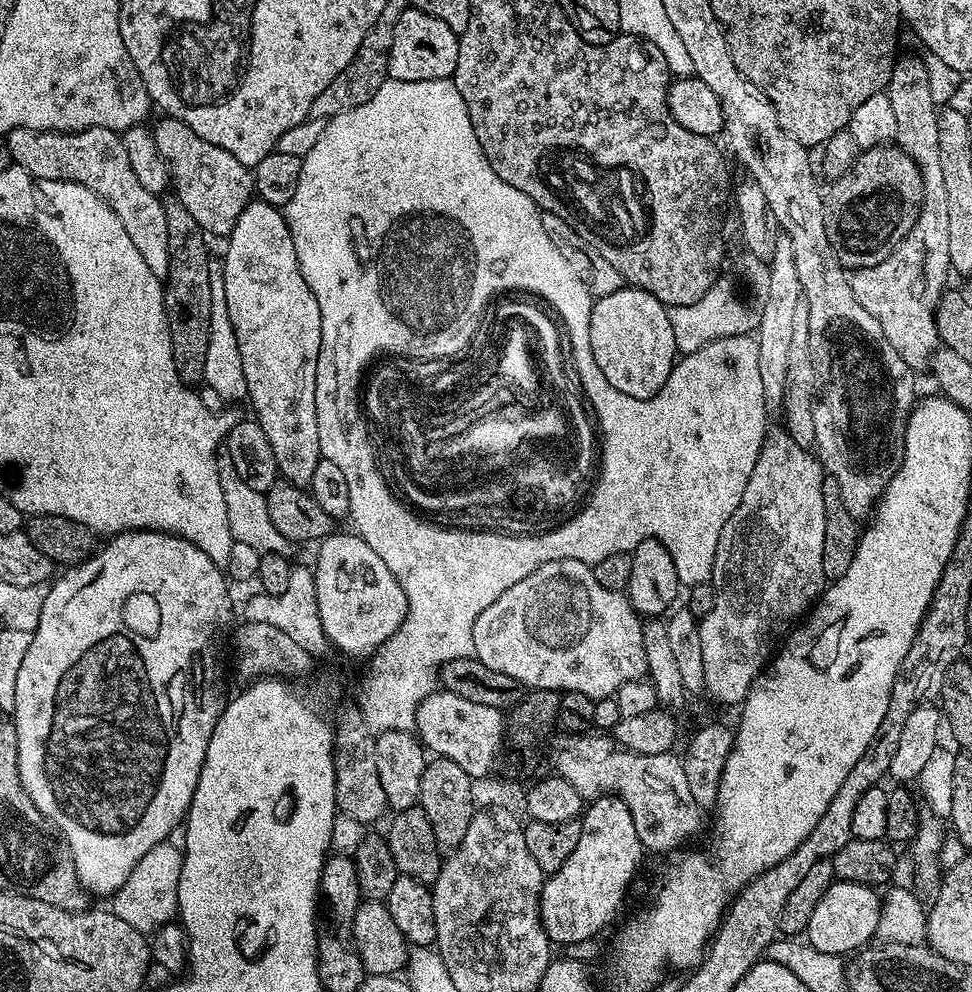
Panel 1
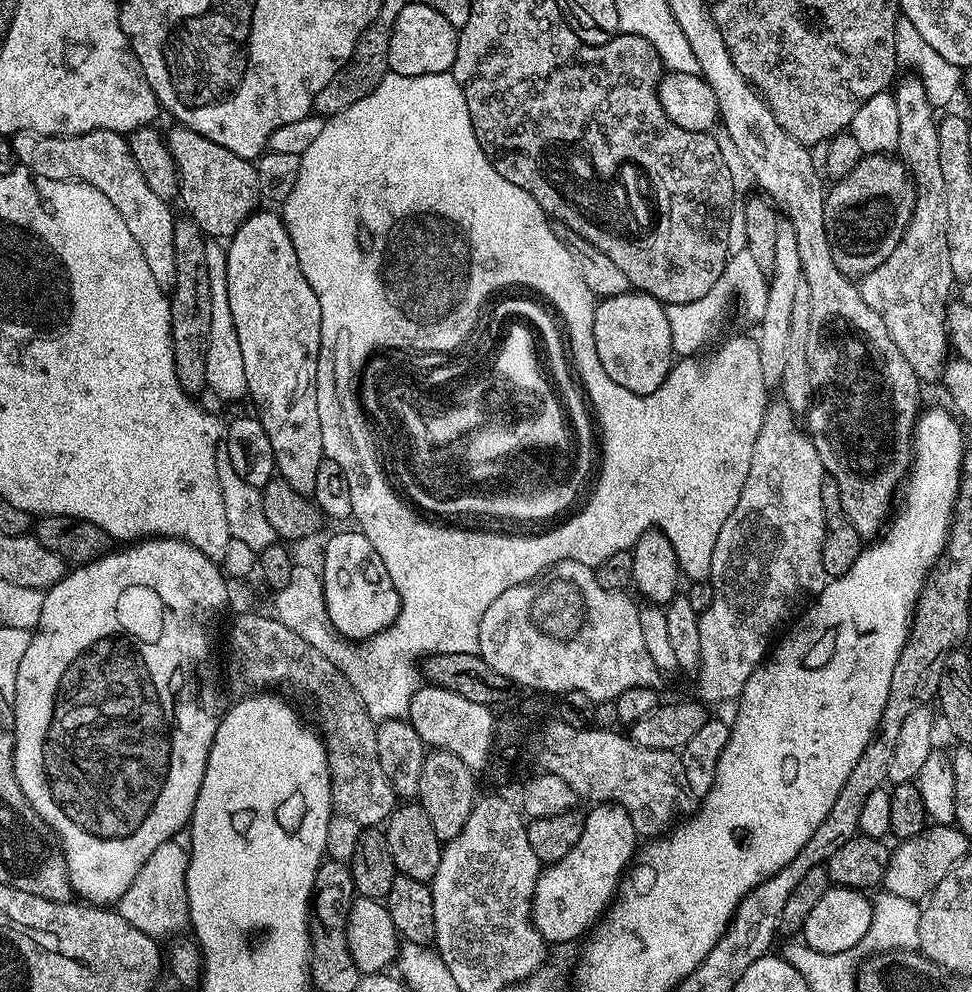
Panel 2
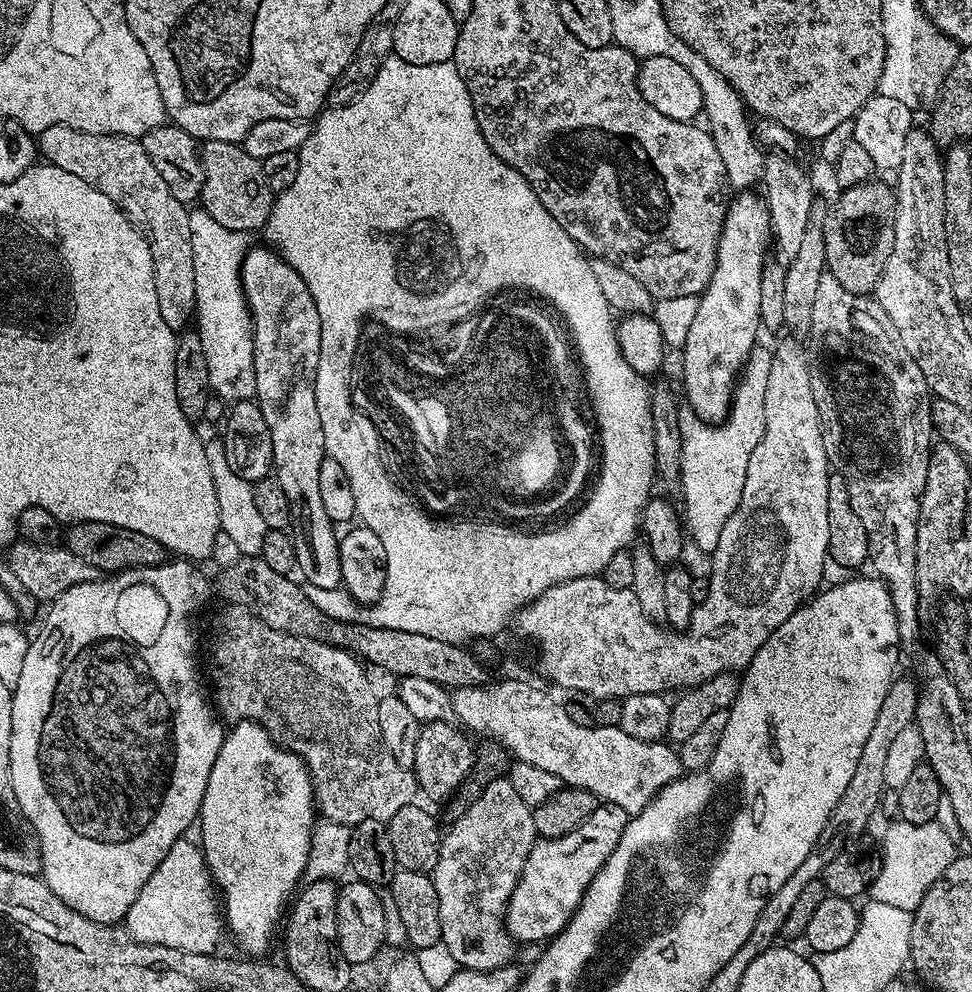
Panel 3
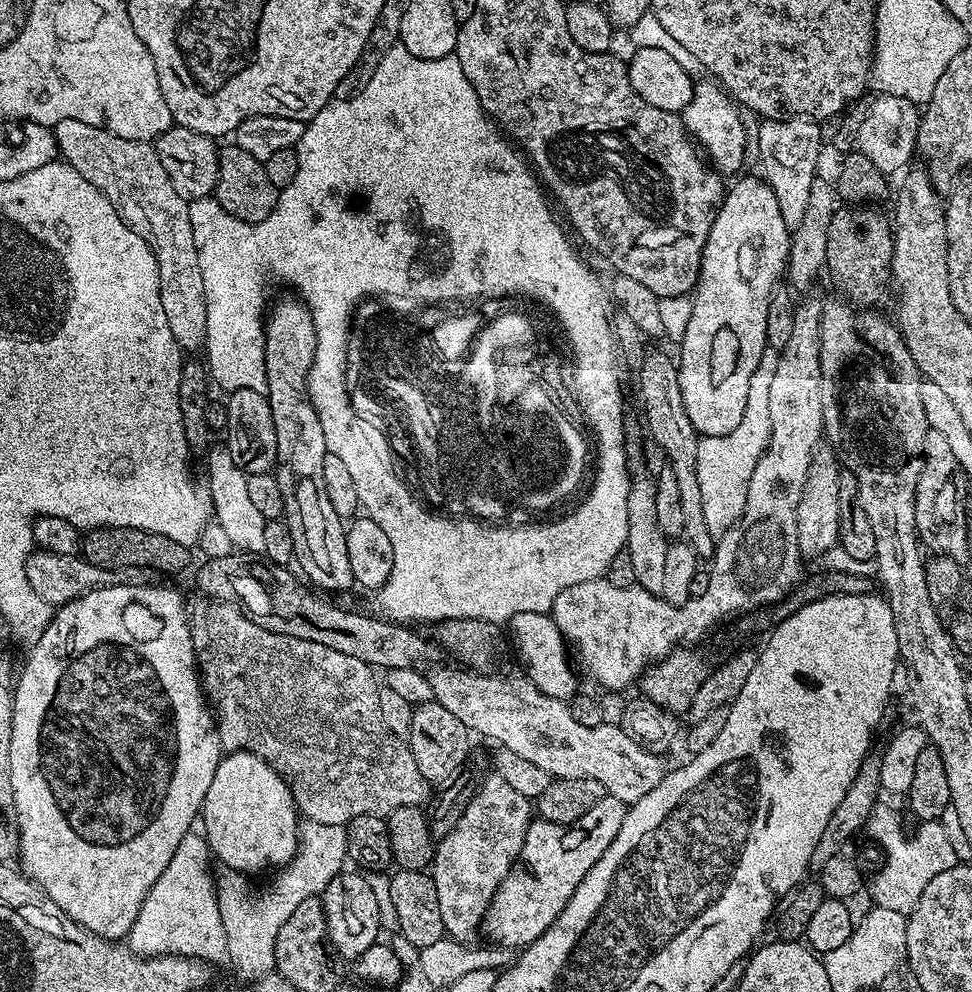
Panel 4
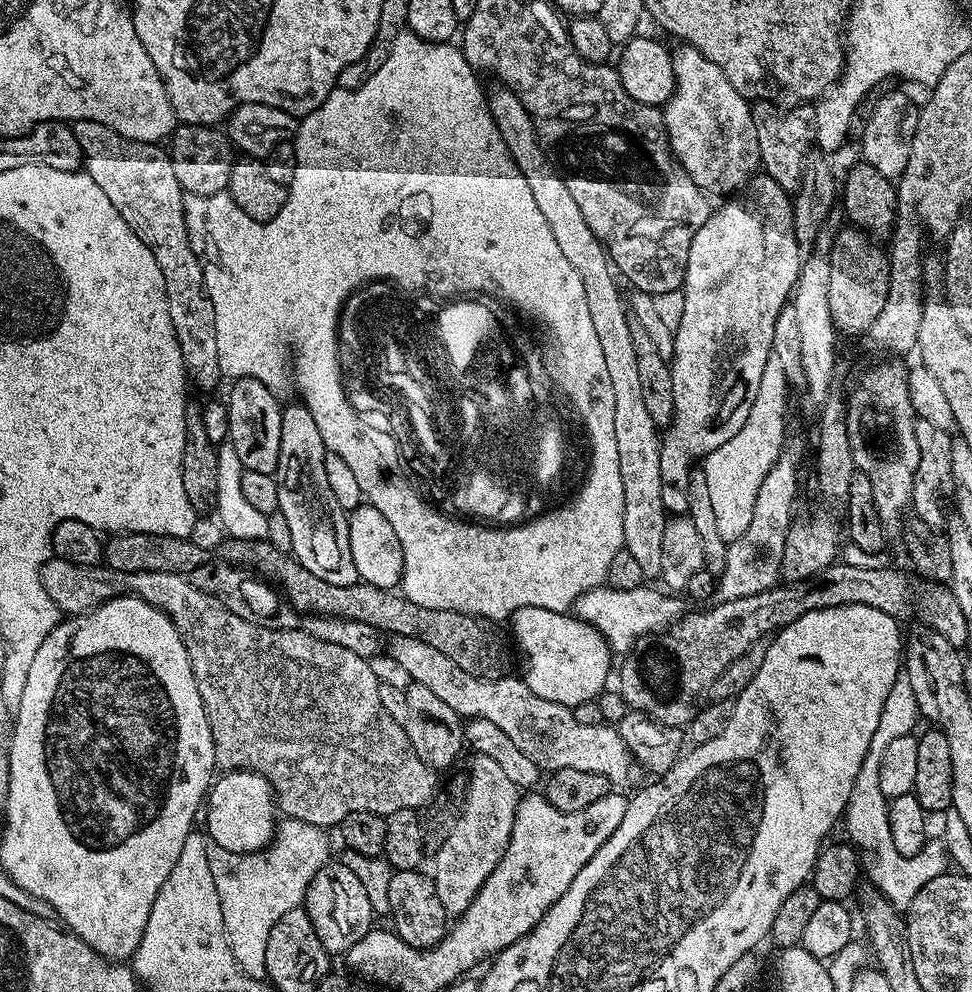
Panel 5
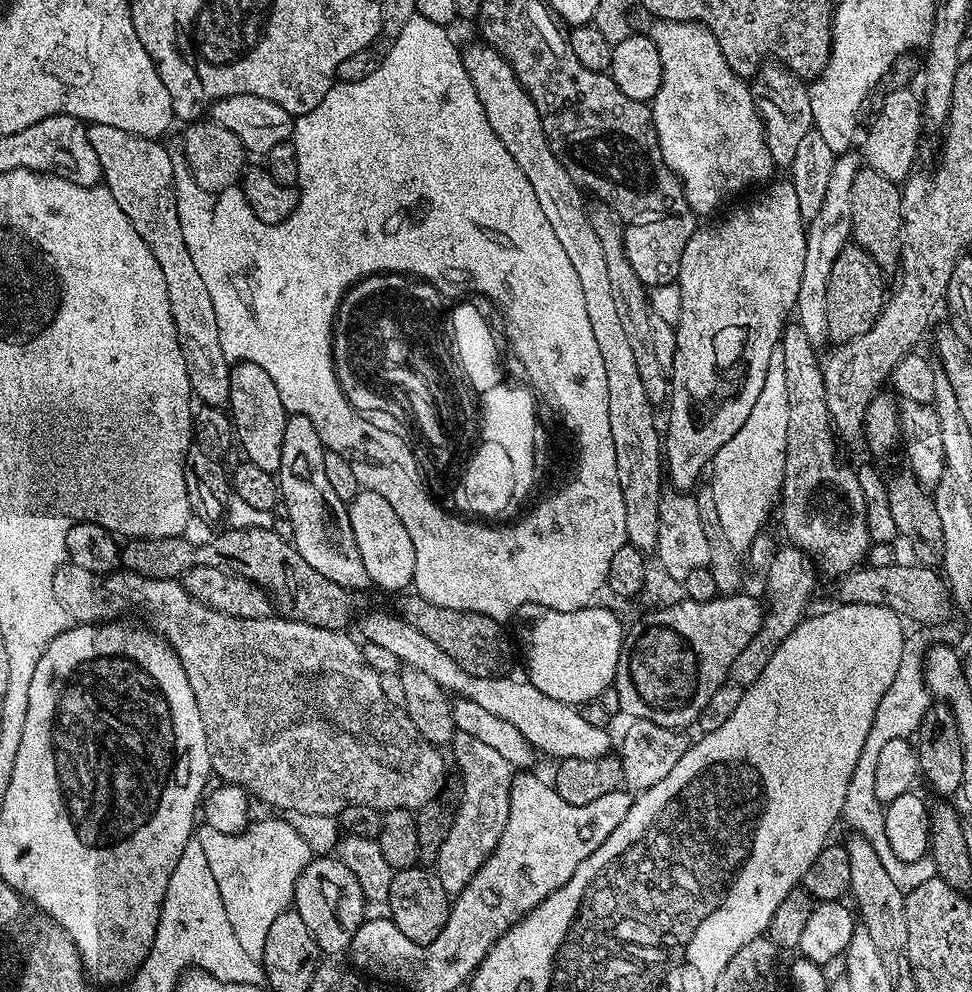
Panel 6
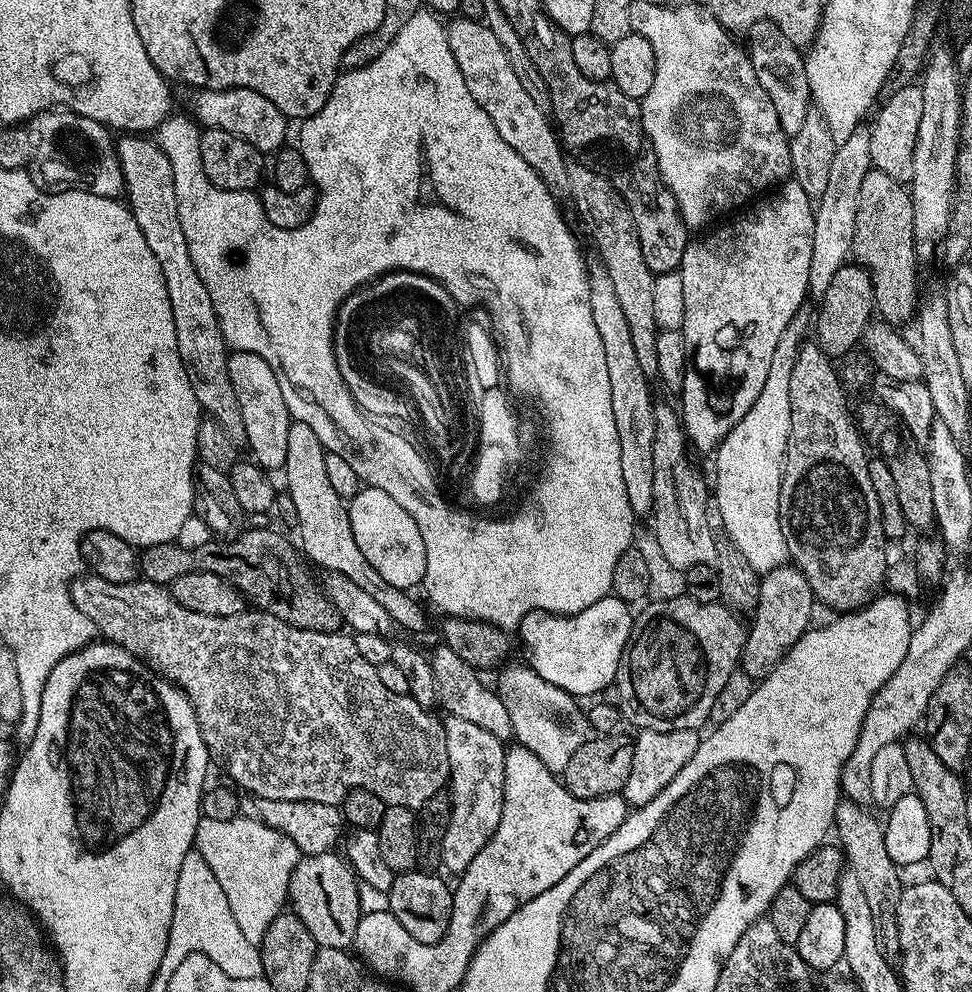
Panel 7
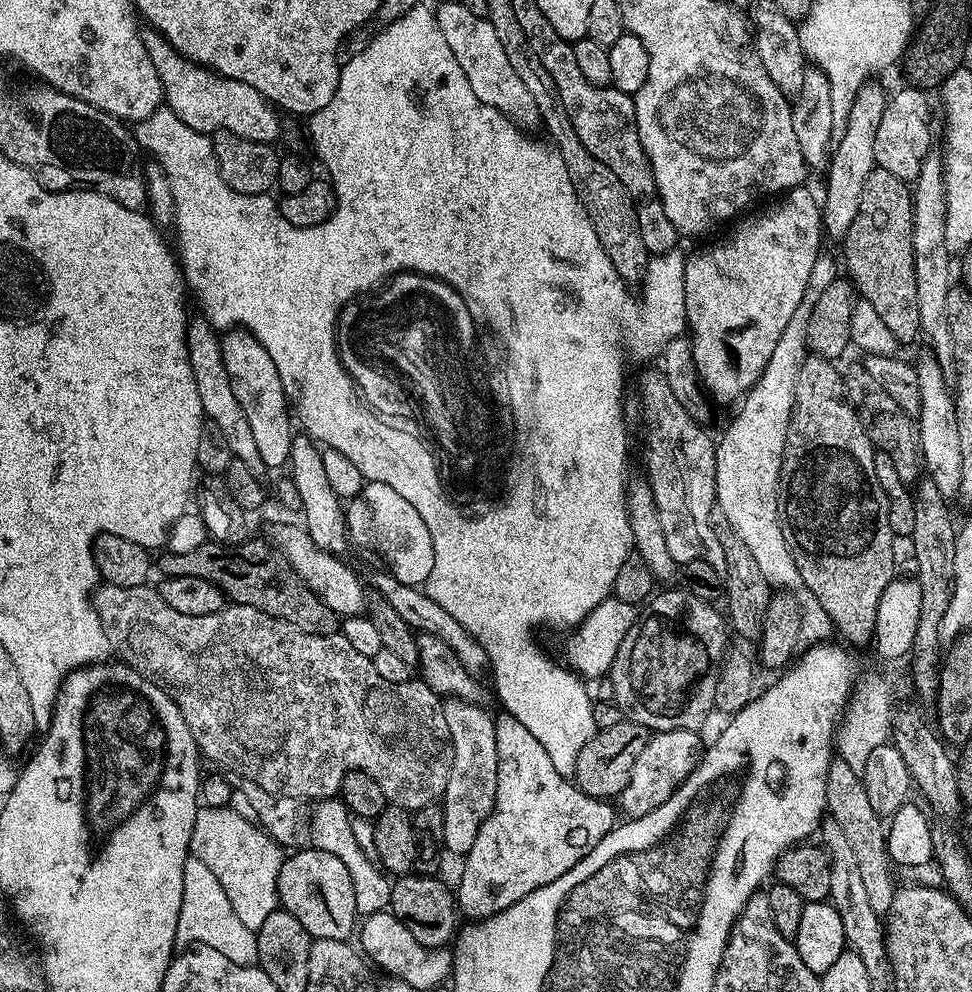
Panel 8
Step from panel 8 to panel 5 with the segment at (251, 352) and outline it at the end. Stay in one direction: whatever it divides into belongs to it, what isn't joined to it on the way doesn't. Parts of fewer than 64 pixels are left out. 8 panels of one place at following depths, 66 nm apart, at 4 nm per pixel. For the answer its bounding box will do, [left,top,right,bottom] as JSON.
[226,376,282,474]

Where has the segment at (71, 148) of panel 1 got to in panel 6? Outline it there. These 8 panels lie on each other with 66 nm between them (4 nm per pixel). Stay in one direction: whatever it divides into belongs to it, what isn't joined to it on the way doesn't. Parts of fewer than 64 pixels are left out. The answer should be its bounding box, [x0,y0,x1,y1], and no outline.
[87,124,232,405]

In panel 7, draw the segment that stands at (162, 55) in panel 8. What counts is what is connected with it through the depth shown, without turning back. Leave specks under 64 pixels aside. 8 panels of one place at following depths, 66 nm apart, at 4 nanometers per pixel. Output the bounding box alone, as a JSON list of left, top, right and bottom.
[190,88,290,154]

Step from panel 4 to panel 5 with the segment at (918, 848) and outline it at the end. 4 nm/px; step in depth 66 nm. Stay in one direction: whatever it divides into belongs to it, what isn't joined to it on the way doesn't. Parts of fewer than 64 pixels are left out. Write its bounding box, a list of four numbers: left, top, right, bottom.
[842,678,950,910]

